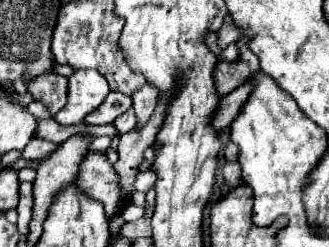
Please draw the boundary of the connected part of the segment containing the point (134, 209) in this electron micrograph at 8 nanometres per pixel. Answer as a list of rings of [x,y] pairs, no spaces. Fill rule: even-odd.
[[[130,202],[121,212],[121,216],[125,222],[136,221],[144,216],[145,210],[145,207],[138,207]]]

